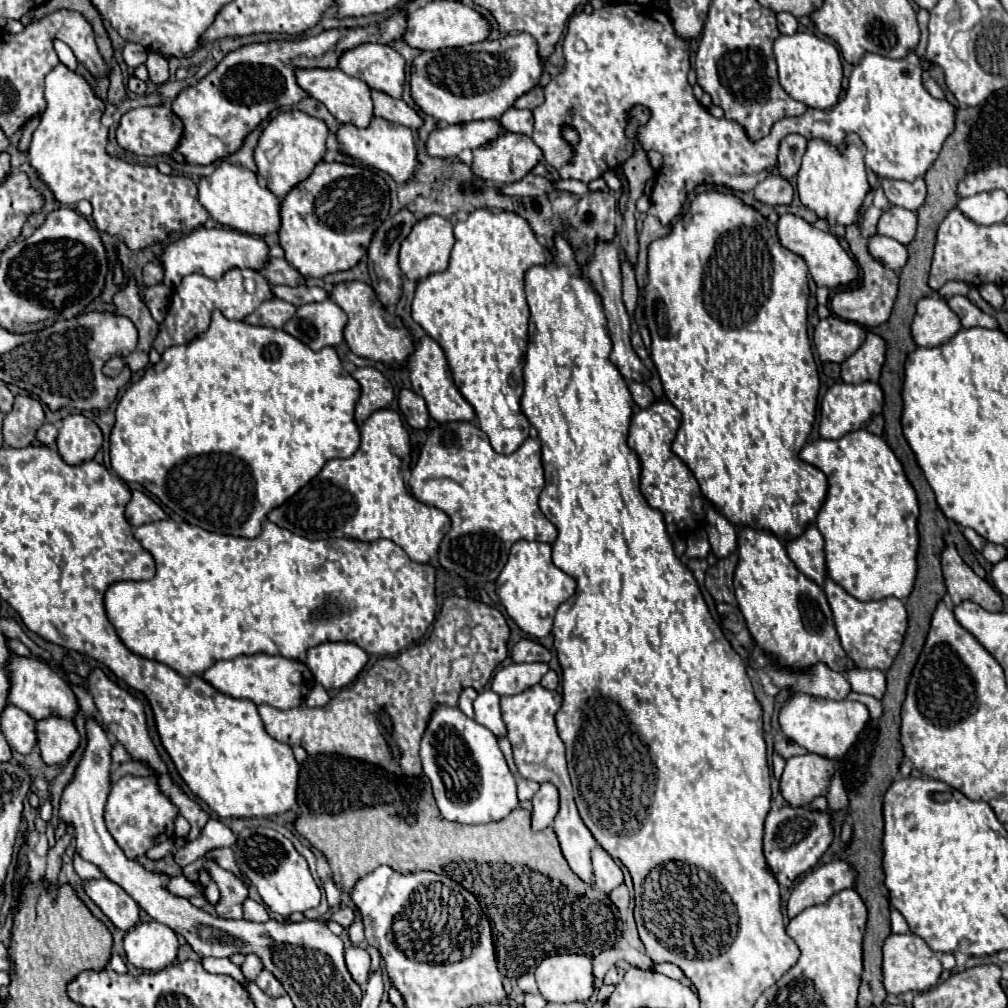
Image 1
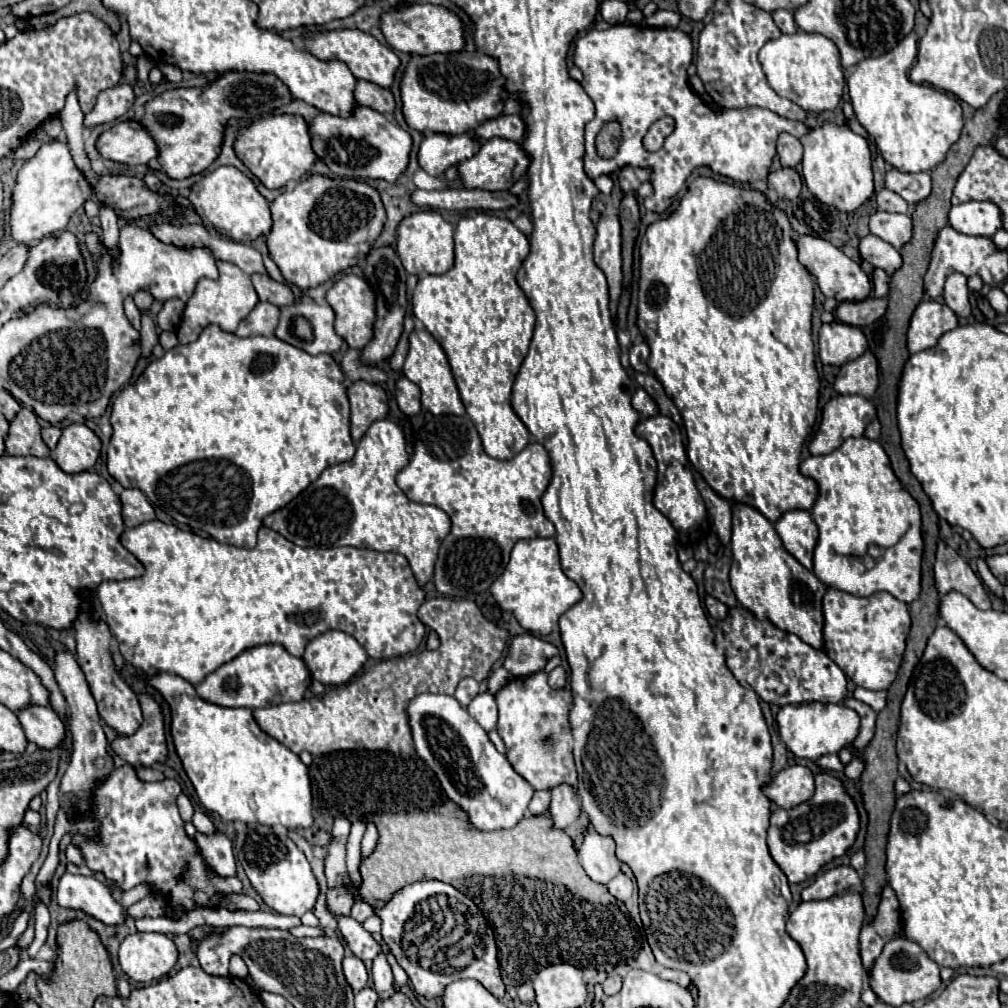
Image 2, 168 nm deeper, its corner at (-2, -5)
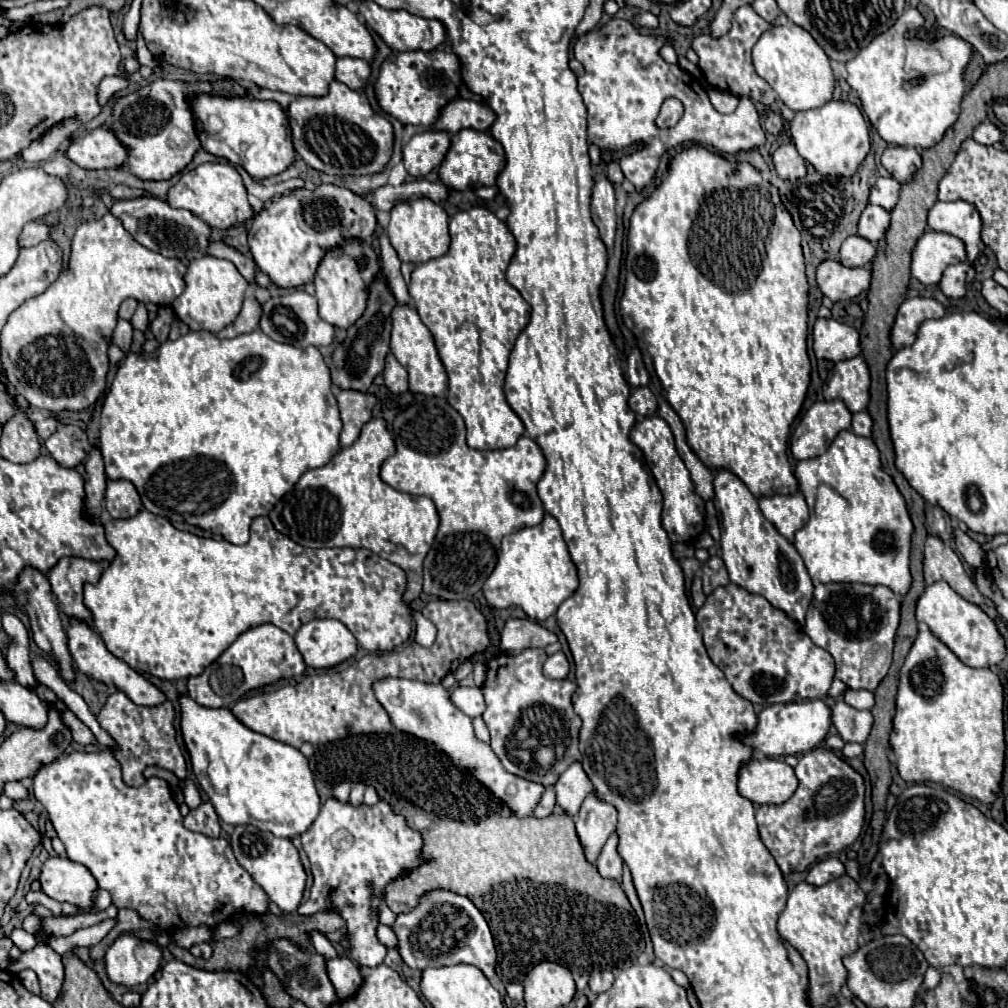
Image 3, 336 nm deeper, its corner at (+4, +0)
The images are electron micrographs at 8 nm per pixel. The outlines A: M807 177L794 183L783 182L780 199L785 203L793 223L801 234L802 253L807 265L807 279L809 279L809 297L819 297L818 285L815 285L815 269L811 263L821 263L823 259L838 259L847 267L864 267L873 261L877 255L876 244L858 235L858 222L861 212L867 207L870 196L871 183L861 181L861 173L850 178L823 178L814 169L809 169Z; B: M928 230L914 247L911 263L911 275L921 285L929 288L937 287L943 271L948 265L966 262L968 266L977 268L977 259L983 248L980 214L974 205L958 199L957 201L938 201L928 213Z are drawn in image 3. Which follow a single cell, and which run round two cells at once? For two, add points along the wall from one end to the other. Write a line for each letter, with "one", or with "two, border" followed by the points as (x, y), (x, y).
A: two, border (857, 234), (851, 234), (841, 243), (838, 258)
B: two, border (928, 228), (953, 234), (959, 238), (965, 245), (966, 261)

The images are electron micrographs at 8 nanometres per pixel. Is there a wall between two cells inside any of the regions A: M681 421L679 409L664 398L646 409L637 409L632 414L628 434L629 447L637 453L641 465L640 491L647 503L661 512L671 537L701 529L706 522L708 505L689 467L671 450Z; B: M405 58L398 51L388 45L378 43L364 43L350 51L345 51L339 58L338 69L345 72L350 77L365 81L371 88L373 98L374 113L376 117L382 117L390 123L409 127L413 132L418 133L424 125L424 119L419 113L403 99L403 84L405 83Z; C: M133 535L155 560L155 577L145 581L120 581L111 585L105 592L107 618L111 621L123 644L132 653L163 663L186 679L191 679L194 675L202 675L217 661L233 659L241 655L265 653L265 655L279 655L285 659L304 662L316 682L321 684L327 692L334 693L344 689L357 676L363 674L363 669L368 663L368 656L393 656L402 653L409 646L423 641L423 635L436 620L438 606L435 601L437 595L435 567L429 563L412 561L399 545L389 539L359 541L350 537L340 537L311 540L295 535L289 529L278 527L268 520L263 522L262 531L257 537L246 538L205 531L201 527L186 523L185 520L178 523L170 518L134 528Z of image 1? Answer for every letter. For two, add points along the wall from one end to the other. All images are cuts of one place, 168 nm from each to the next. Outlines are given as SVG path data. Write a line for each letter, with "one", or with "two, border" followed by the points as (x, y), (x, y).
A: one
B: two, border (371, 90), (380, 90), (394, 98), (400, 99)
C: two, border (368, 655), (354, 642), (321, 642), (313, 646), (306, 653), (304, 662)

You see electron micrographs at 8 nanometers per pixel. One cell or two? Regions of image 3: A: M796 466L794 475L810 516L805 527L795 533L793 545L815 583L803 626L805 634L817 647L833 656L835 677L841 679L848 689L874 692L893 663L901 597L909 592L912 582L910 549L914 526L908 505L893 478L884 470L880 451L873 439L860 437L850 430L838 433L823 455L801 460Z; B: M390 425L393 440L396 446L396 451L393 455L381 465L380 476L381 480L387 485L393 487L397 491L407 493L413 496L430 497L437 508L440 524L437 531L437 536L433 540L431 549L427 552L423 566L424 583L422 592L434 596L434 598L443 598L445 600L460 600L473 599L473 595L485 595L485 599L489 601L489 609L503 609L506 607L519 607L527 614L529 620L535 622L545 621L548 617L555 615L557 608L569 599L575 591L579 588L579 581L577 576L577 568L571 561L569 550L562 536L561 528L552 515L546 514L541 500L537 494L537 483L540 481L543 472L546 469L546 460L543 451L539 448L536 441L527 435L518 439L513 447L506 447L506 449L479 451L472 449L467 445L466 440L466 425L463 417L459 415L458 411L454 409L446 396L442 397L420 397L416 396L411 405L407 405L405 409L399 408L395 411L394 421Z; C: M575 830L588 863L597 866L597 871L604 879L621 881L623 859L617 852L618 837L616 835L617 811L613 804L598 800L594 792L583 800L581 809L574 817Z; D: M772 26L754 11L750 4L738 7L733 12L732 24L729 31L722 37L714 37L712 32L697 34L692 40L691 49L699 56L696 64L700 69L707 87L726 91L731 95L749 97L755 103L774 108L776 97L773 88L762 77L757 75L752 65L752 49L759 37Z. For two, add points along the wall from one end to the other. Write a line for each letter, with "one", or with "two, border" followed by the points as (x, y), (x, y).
A: two, border (815, 583), (861, 582), (883, 584), (900, 597)
B: two, border (546, 514), (540, 522), (514, 530), (501, 541), (496, 563), (482, 584), (480, 593)
C: two, border (615, 832), (606, 839), (597, 856), (596, 864)
D: one

